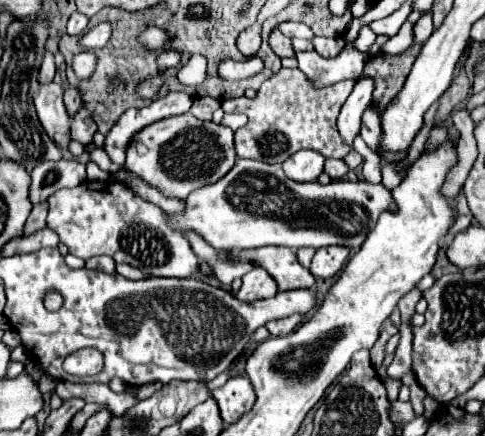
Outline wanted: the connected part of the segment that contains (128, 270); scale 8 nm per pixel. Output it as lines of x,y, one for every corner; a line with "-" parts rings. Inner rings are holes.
117,264
117,274
125,276
125,278
129,278
129,280
145,280
145,278
149,278
149,276
143,274
141,270
137,270
137,268
133,268
133,266
127,266
127,264

